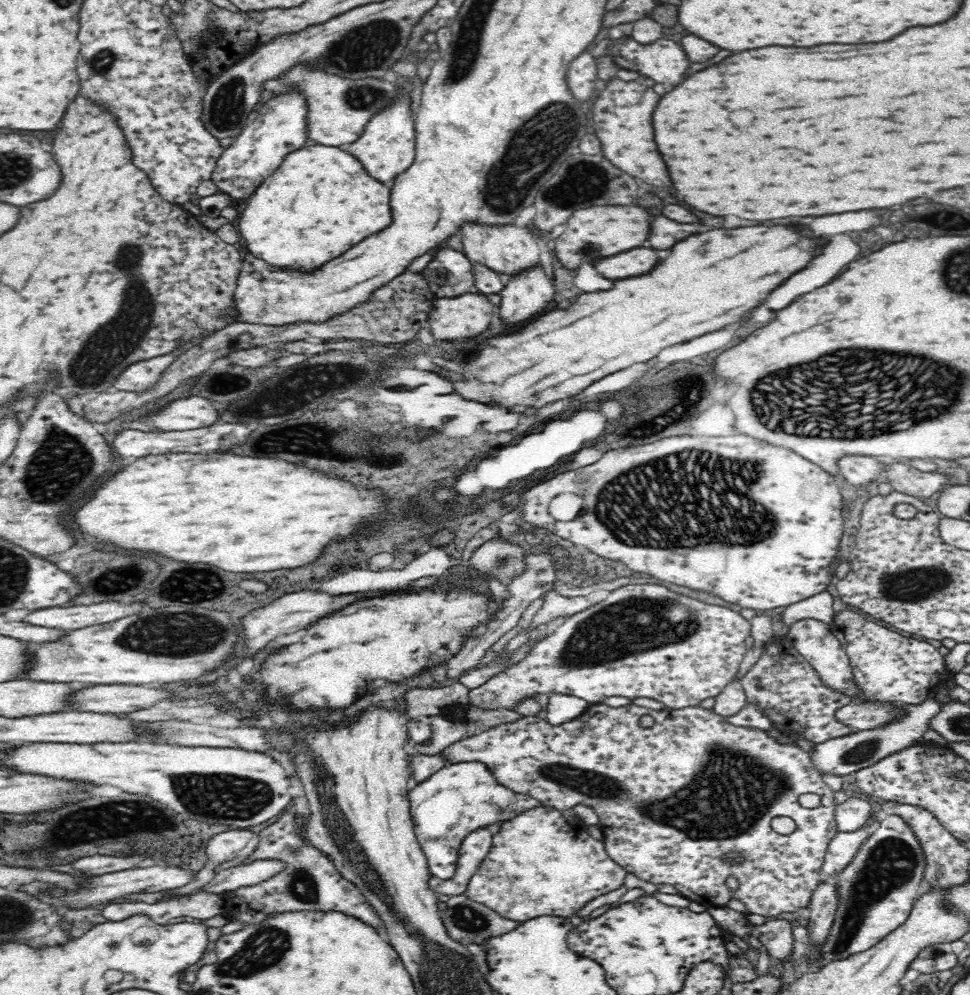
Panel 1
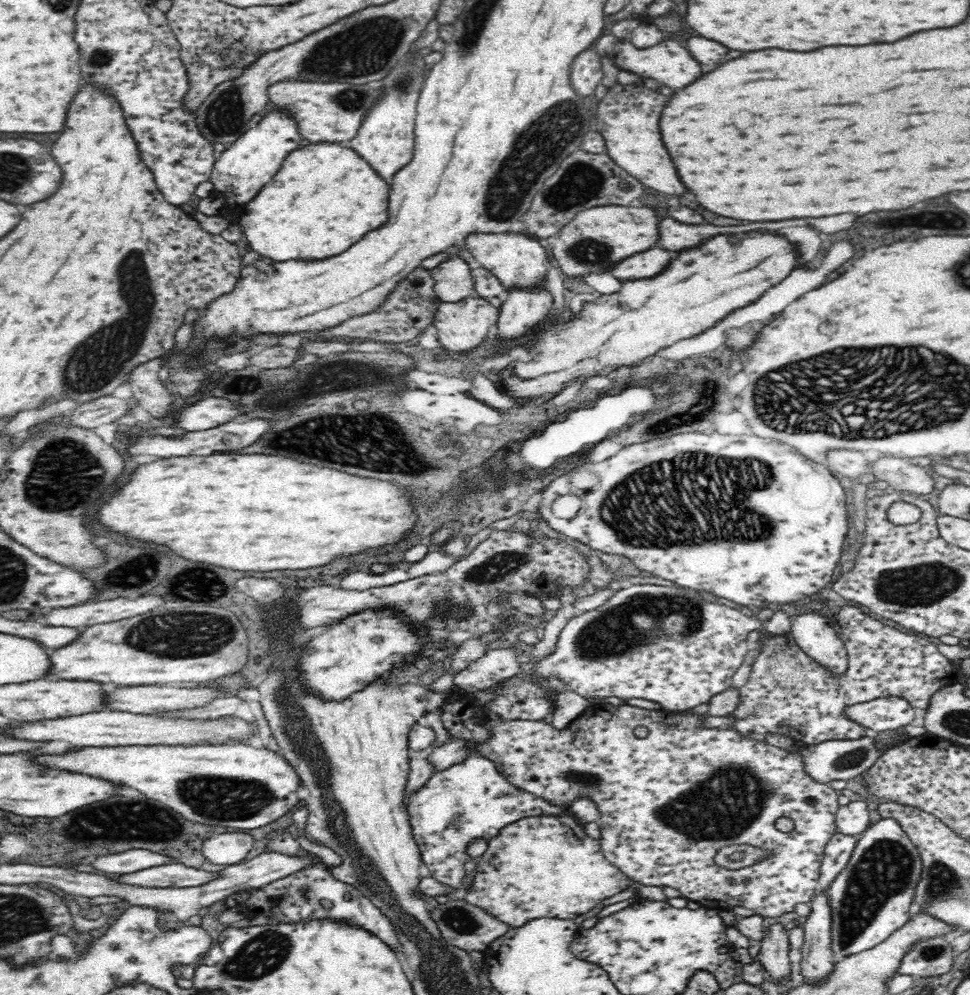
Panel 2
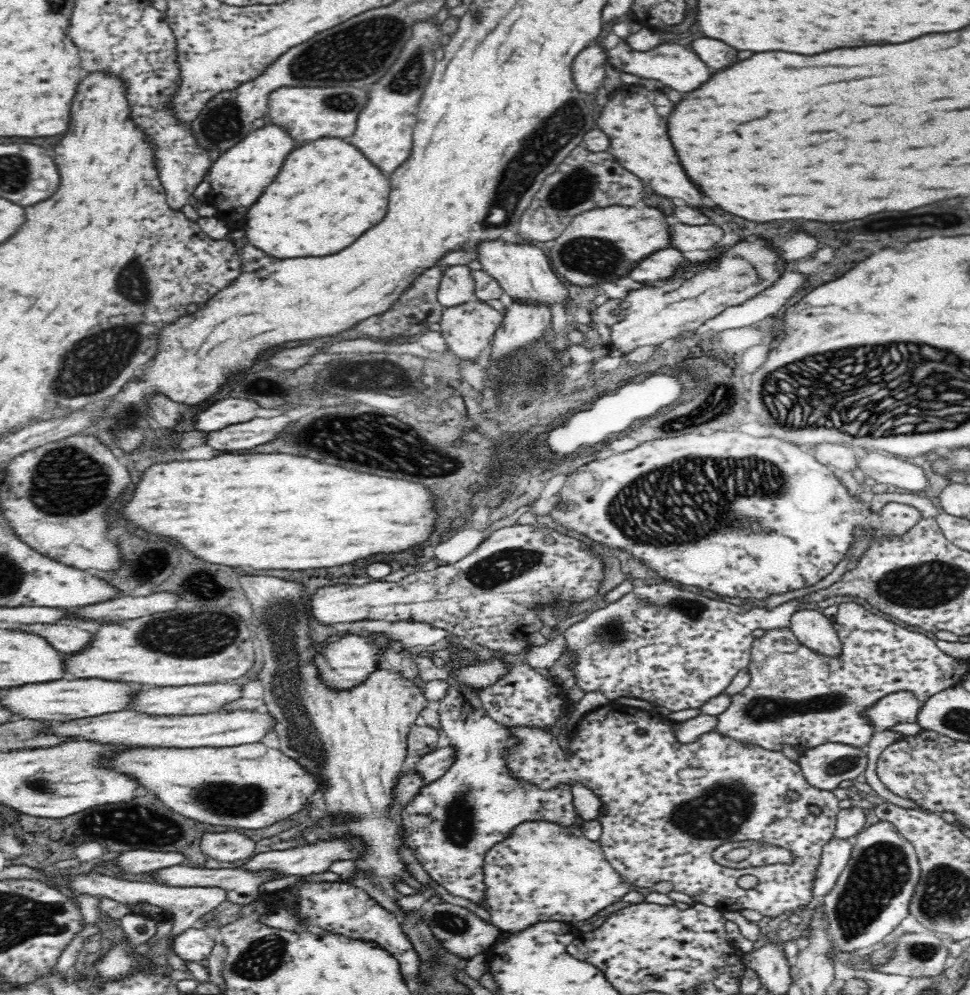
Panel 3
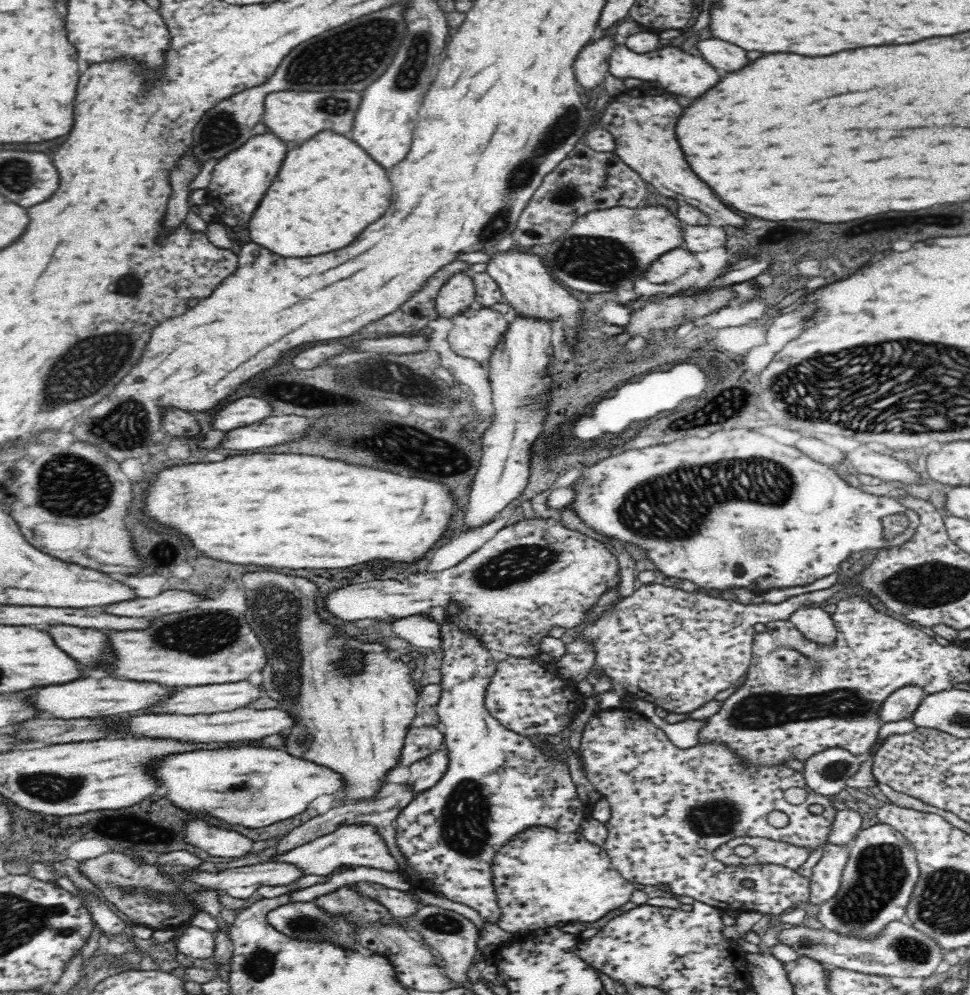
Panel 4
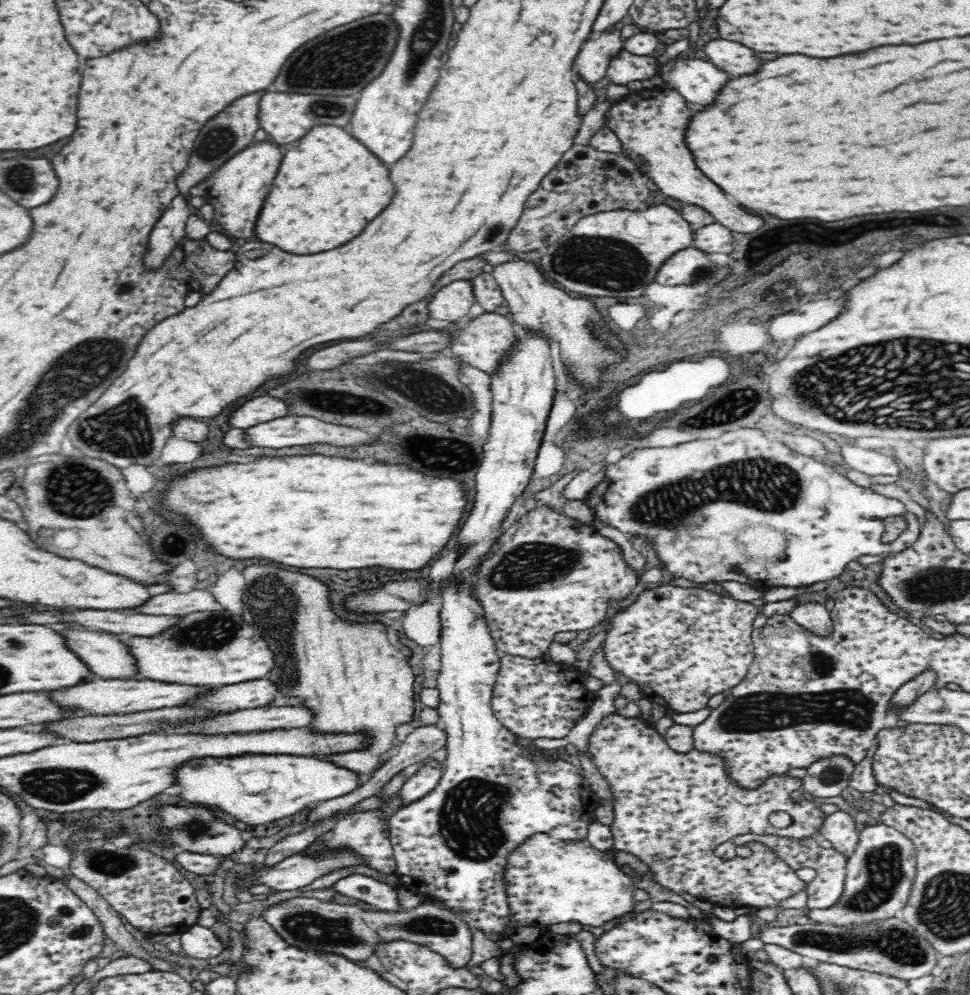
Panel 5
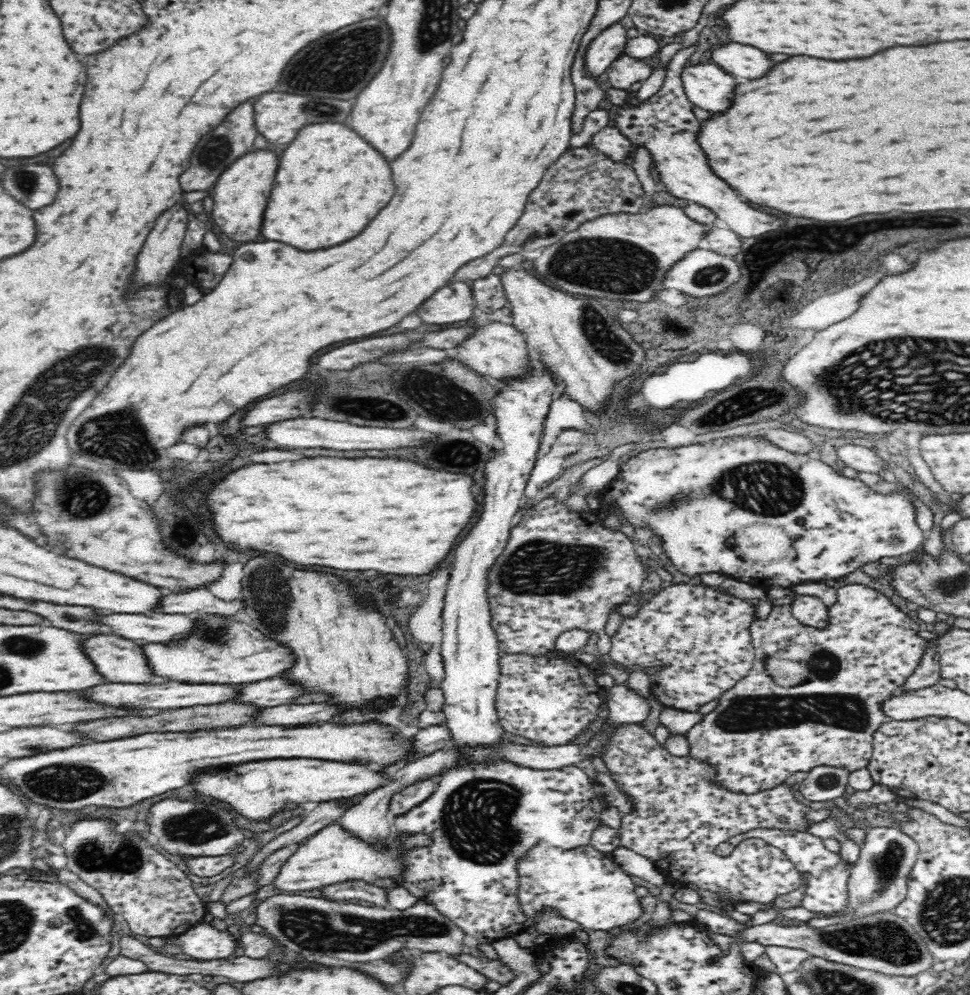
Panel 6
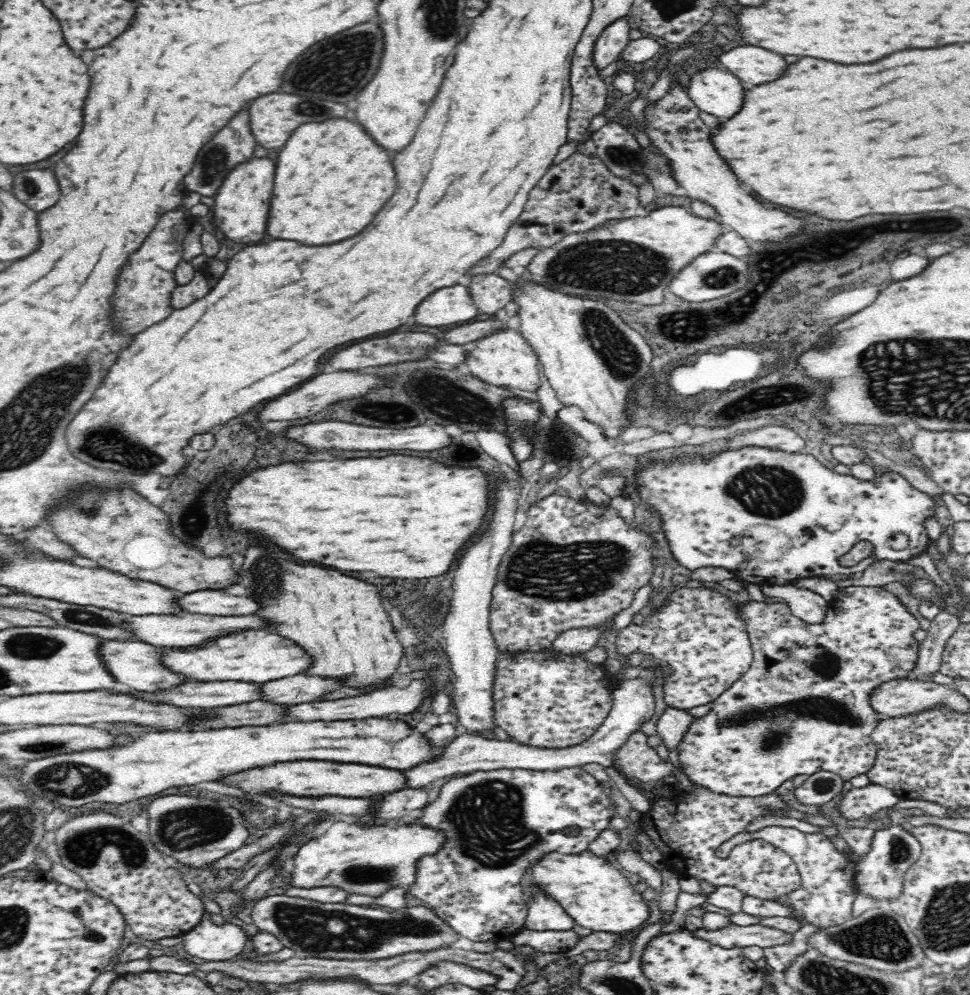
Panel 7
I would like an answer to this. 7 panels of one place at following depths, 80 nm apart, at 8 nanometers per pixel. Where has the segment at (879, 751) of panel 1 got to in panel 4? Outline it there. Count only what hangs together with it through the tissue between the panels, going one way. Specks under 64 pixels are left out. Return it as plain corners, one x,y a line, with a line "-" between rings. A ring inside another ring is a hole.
837,746
820,750
803,761
805,784
817,794
831,798
842,790
843,782
854,776
866,760
866,754
856,756

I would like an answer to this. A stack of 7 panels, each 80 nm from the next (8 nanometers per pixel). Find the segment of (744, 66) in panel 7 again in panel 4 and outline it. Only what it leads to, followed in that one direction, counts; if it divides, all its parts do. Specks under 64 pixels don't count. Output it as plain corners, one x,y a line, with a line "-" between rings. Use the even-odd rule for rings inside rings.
716,38
700,40
698,50
708,64
712,64
714,68
720,68
724,72
734,72
748,64
746,52
742,48
722,42
722,40
716,40

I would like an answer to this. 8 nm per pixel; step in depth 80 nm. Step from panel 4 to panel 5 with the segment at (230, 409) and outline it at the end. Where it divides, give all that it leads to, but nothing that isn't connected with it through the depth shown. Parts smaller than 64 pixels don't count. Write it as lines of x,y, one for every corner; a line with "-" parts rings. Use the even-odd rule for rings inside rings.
260,396
240,404
233,410
227,419
227,425
229,428
247,429
262,422
288,415
286,401

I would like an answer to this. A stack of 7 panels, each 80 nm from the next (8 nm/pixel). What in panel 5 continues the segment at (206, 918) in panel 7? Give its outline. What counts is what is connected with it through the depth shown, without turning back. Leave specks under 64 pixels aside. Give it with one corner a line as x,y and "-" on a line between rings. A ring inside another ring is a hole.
194,925
180,935
181,947
187,956
206,960
218,956
223,950
220,940
210,928

